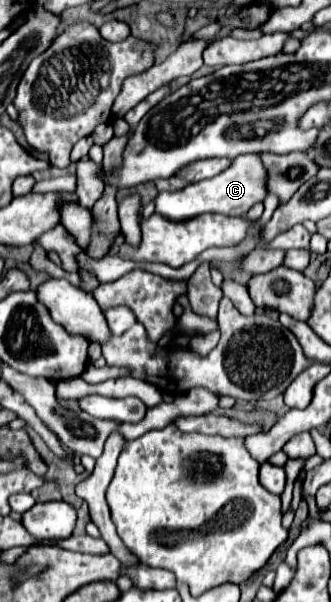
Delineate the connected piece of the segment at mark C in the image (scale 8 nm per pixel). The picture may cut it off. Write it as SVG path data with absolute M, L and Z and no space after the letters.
M243 155L231 161L231 167L225 169L221 175L191 183L173 193L159 193L155 197L155 211L165 215L171 221L185 221L203 213L223 213L231 217L243 217L255 203L263 203L267 197L267 171L263 167L261 155Z

